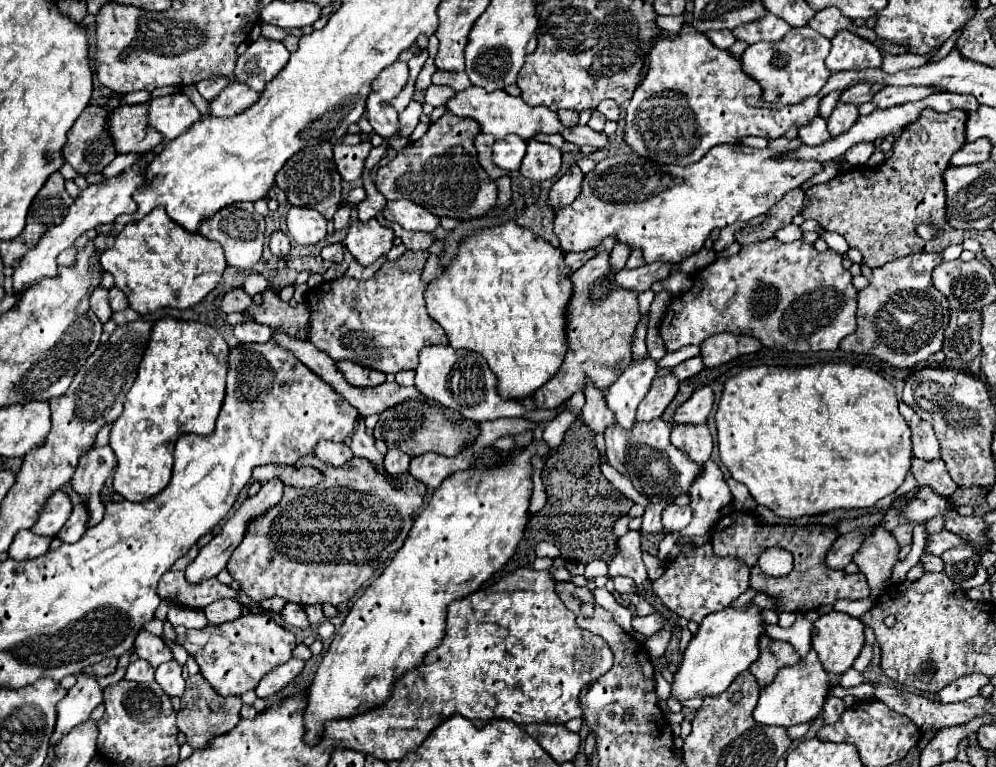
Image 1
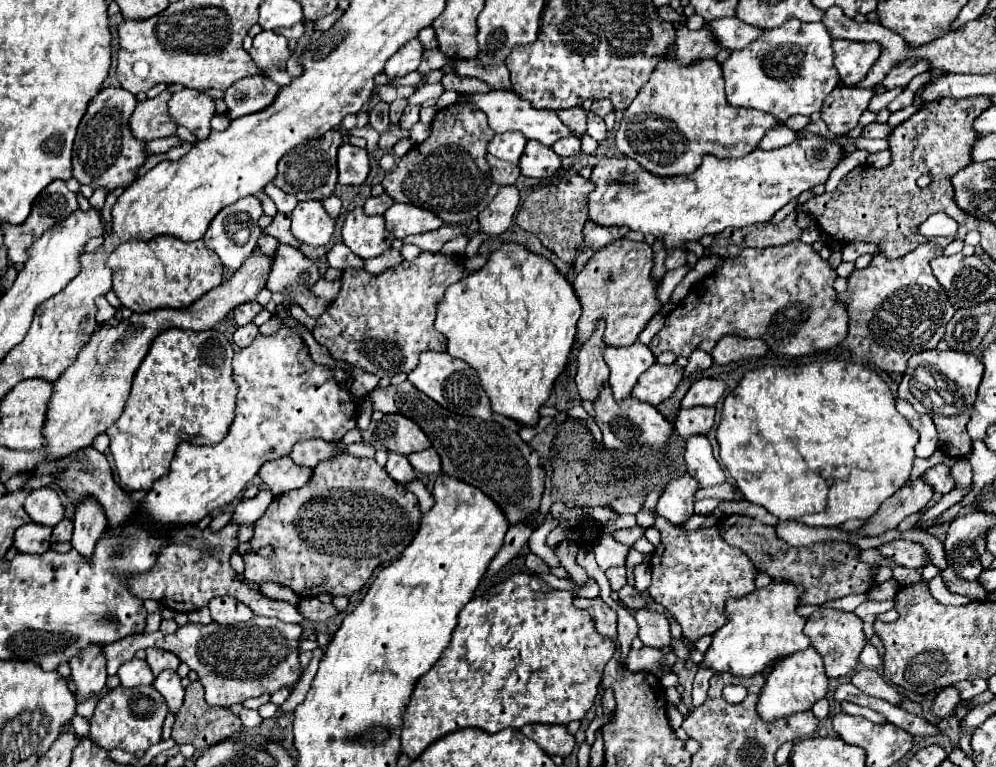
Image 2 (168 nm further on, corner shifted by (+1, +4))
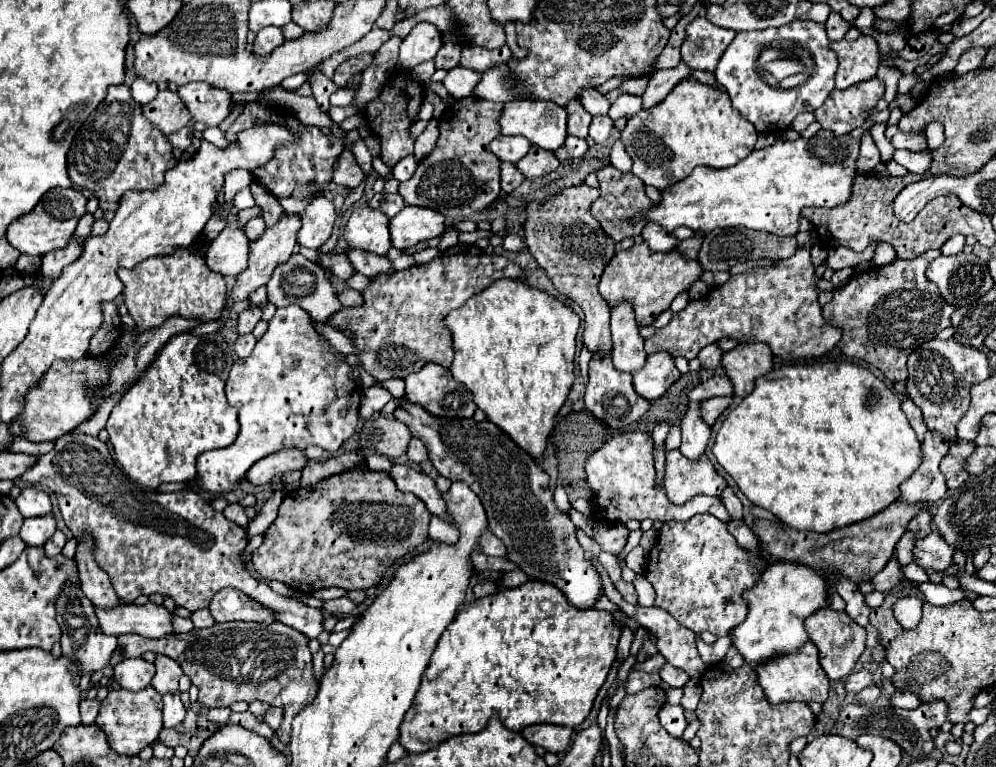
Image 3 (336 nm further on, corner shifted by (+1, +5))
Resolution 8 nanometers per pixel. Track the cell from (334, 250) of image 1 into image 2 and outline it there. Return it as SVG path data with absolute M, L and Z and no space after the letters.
M334 244L328 252L328 264L332 268L340 268L340 270L346 270L346 268L362 268L364 266L364 260L360 256L356 256L346 244Z

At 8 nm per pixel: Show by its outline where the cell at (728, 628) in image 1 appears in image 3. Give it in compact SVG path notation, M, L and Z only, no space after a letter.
M772 563L756 587L744 593L744 601L748 603L748 617L742 625L730 629L732 647L736 647L744 663L756 667L764 665L780 655L790 655L800 651L808 643L808 635L804 631L804 619L810 617L820 607L828 605L826 585L818 573L812 569L804 569L804 565L788 565L788 563Z

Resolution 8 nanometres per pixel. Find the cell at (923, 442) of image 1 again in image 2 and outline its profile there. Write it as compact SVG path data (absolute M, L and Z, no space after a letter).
M900 398L896 400L896 408L902 416L906 416L910 426L914 430L918 430L918 434L920 434L920 440L914 446L916 456L918 458L930 458L938 450L938 434L936 434L936 428L932 424L932 418L928 418L928 414L918 414L908 402L904 402Z

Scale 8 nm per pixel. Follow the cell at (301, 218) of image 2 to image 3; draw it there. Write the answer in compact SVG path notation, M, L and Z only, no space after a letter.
M318 197L304 209L300 219L302 227L298 231L298 243L310 249L320 249L332 235L336 211L326 197Z

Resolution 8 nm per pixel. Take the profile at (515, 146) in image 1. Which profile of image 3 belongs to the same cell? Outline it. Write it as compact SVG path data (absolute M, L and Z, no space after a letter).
M498 135L492 143L490 143L490 149L492 153L500 159L500 161L508 161L508 163L516 163L520 161L528 149L530 149L530 143L520 137L520 135L514 135L514 137L506 137L506 135Z

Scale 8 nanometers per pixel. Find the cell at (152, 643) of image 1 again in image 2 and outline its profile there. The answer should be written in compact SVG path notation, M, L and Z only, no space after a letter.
M148 648L146 654L148 654L146 662L150 664L154 676L158 676L162 670L178 670L178 666L180 666L180 660L172 652L158 650L158 648Z

